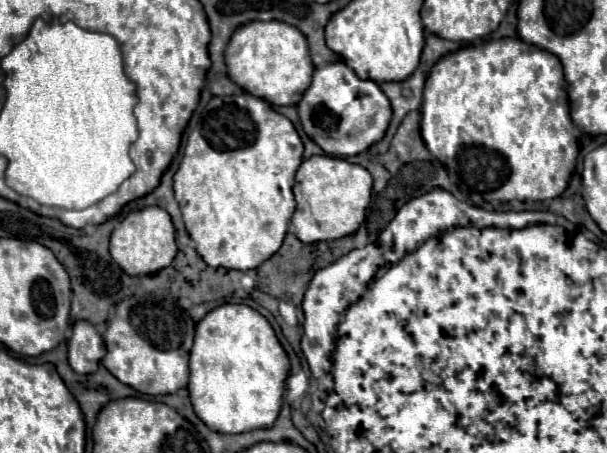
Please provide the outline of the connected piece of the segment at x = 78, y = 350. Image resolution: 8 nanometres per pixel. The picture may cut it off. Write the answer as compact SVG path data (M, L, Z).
M76 321L68 343L70 367L80 375L94 373L104 355L106 355L106 345L100 333L94 329L94 325L88 321Z

